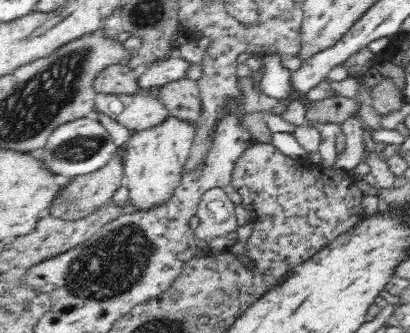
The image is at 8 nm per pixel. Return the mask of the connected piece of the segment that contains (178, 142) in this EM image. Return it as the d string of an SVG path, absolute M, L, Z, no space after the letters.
M168 117L161 125L137 131L124 151L123 173L129 189L129 203L136 209L148 210L168 201L178 187L184 163L195 139L195 126L176 117Z

